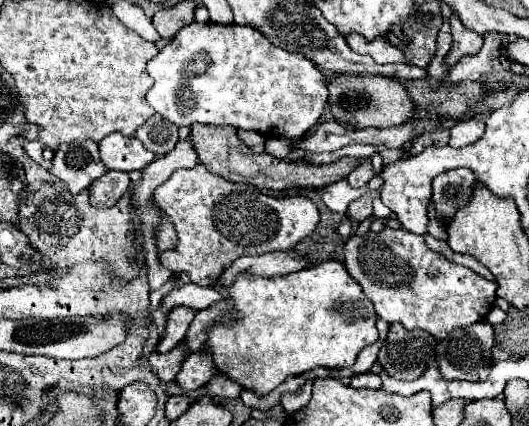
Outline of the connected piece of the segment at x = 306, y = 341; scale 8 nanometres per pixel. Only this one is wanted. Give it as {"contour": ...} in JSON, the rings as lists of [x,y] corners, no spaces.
{"contour":[[[328,260],[304,268],[300,272],[276,278],[238,276],[232,288],[228,290],[228,296],[234,300],[238,320],[234,326],[214,326],[204,348],[214,354],[214,364],[222,374],[258,394],[268,394],[288,376],[308,372],[316,366],[326,368],[352,366],[358,352],[364,346],[370,346],[378,340],[376,314],[372,302],[364,296],[358,282],[336,260]]]}

